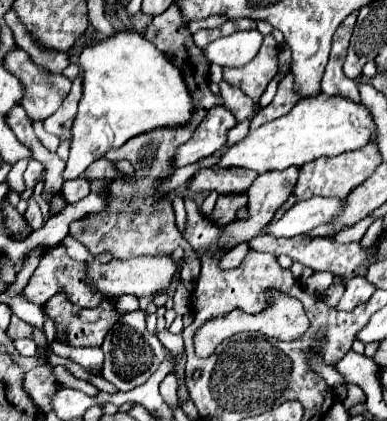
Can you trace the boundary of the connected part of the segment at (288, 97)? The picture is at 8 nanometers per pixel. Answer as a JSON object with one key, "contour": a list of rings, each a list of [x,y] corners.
{"contour":[[[287,73],[287,75],[281,79],[281,83],[279,83],[279,89],[277,89],[277,95],[275,95],[273,103],[267,105],[267,107],[263,107],[263,109],[259,109],[259,111],[255,113],[255,117],[251,119],[249,129],[257,129],[257,127],[261,127],[263,123],[269,123],[269,121],[273,121],[273,119],[289,113],[301,99],[303,99],[303,97],[297,95],[297,91],[295,91],[293,73]]]}

